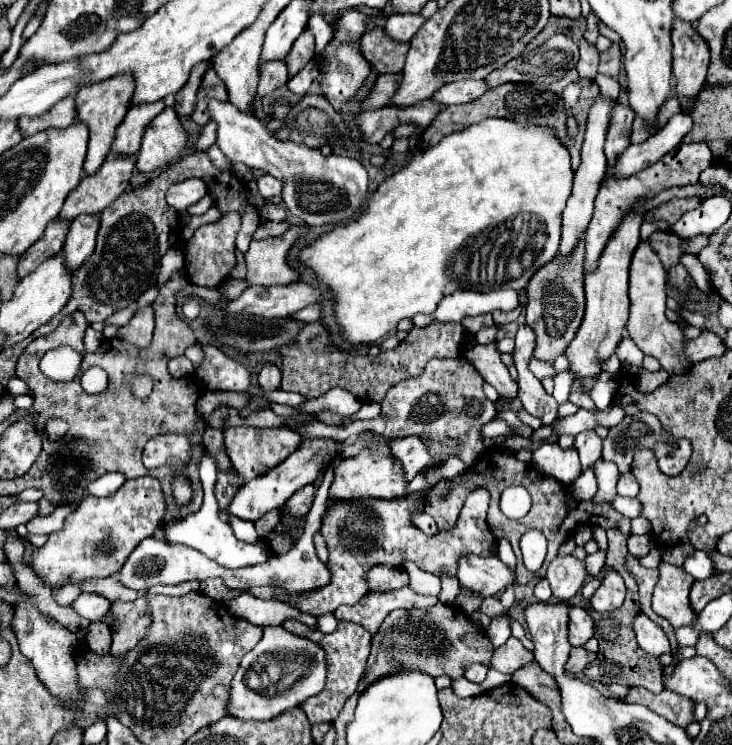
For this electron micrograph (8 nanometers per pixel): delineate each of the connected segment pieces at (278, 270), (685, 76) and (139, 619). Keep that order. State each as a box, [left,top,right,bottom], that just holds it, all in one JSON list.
[[245,225,305,287],[673,21,709,113],[111,595,151,657]]

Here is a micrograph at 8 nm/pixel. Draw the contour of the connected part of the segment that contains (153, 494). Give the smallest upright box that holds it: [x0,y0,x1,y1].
[29,475,165,587]

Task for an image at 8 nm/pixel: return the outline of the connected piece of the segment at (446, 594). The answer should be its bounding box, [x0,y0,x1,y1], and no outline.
[438,572,460,604]

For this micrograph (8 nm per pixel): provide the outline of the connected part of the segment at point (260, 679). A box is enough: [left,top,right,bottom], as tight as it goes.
[225,627,325,721]

